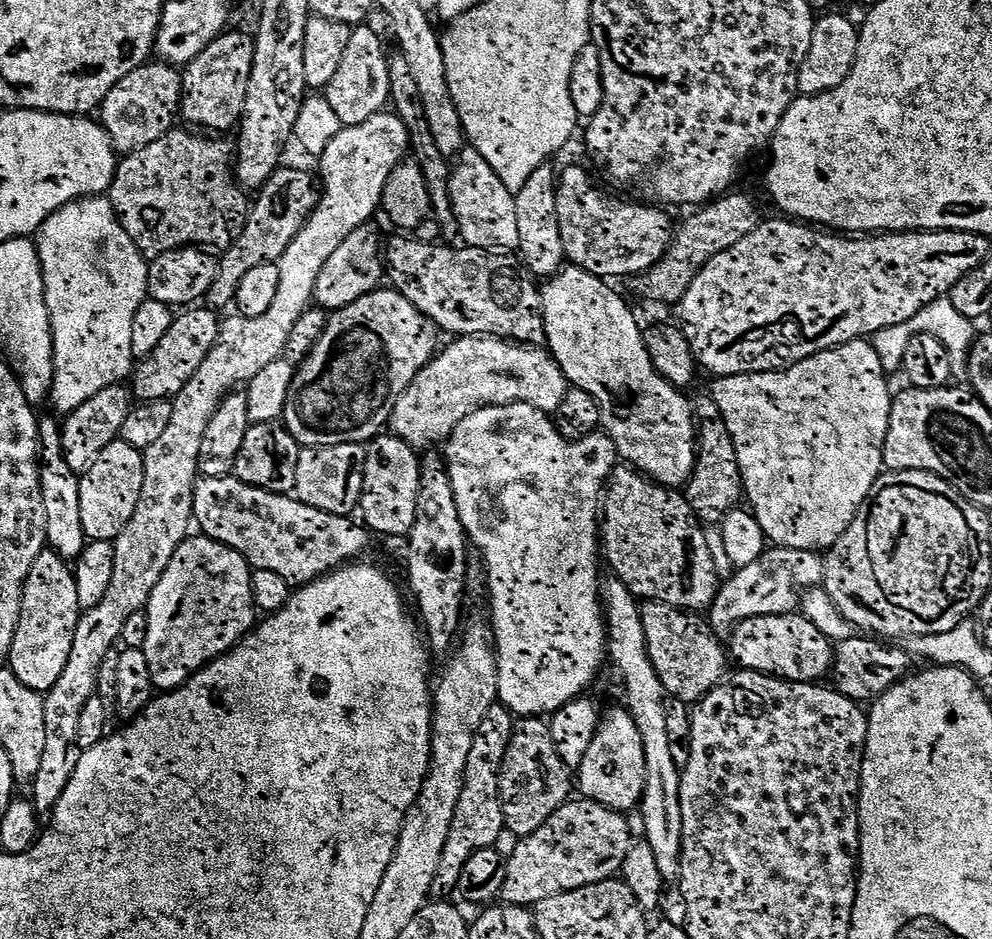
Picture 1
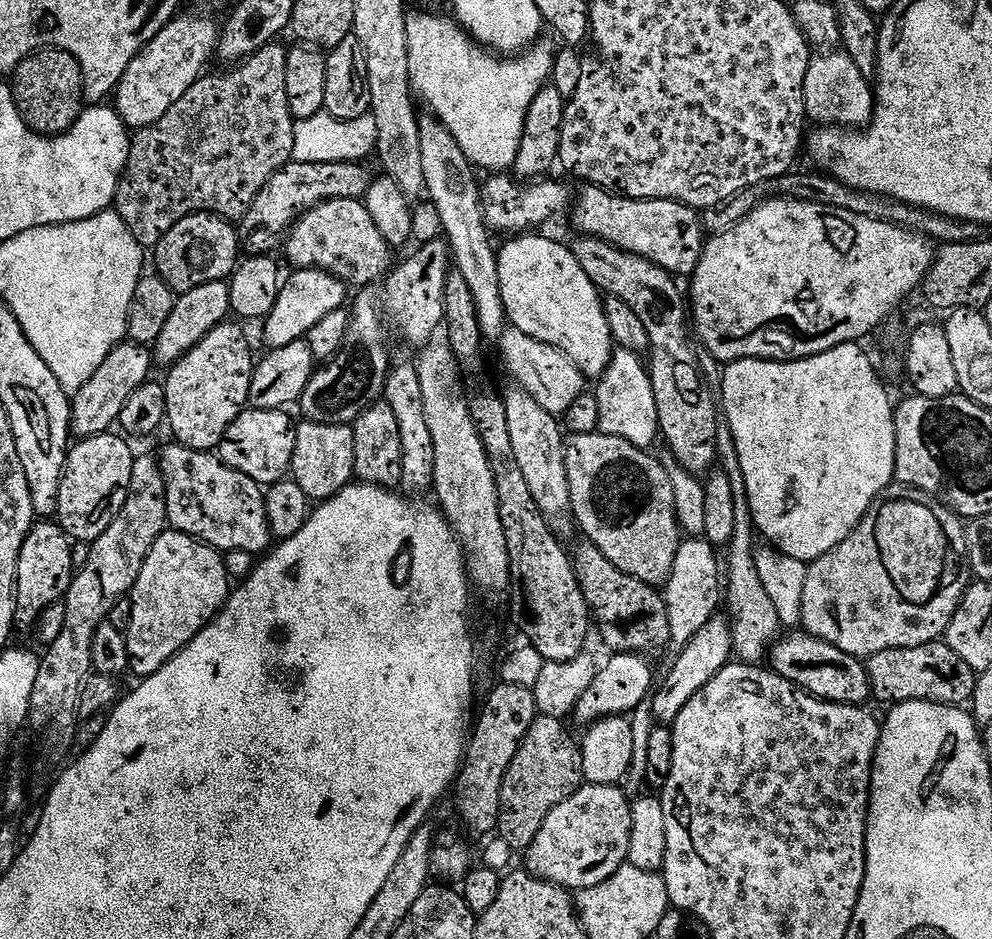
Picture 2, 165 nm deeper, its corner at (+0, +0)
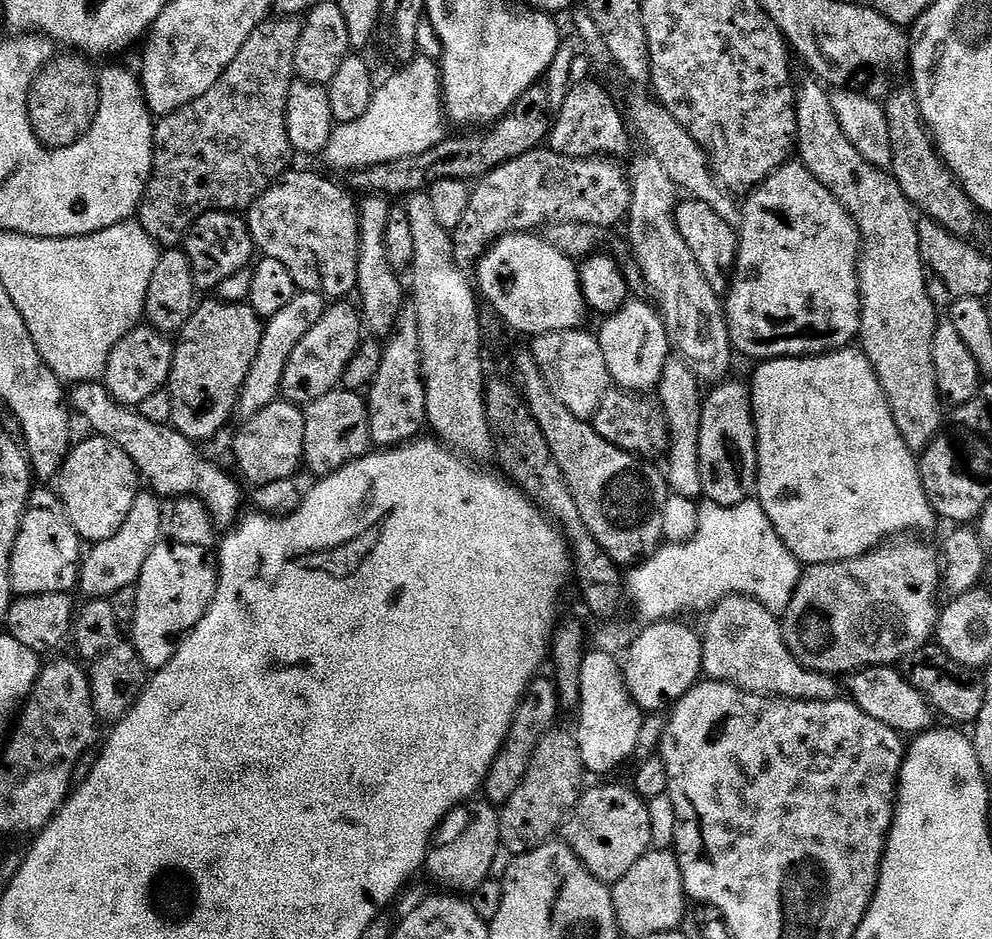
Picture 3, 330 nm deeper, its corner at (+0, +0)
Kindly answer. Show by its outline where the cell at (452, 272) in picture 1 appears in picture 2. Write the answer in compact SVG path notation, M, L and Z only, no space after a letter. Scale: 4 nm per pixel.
M325 200L310 210L289 232L287 252L293 269L320 269L356 290L367 289L387 277L394 264L394 249L378 234L368 208L359 200Z

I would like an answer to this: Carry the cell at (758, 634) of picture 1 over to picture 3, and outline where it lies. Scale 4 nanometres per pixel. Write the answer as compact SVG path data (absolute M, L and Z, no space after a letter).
M892 666L861 668L859 672L851 673L847 680L847 699L857 704L867 716L874 718L874 722L882 722L882 726L890 726L890 730L899 732L901 737L915 738L933 727L932 705L921 692L914 690L914 686L910 686L903 671Z

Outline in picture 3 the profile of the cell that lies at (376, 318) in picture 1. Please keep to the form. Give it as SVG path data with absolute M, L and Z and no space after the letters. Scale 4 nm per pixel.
M541 146L532 152L506 161L471 189L465 216L450 232L456 263L461 266L479 265L483 256L492 249L492 245L497 244L503 236L532 234L550 224L582 222L590 226L612 230L619 220L621 223L627 217L632 200L629 173L626 171L625 165L620 164L623 163L612 158L575 160L572 156L563 156L547 146Z

